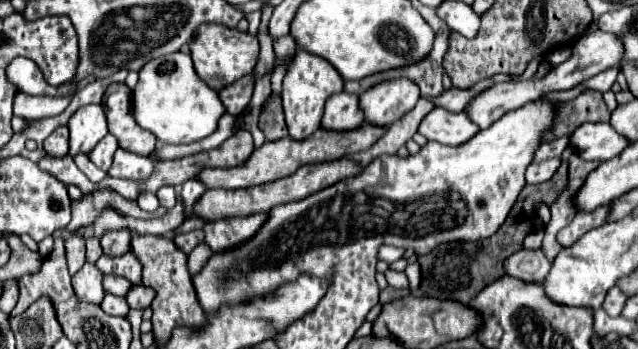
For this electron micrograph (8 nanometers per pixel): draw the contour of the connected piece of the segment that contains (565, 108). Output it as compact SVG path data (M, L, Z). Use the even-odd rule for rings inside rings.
M586 90L578 98L560 104L558 116L554 120L554 132L546 134L544 140L570 136L578 126L586 122L608 122L608 120L610 120L610 112L604 104L602 92Z

